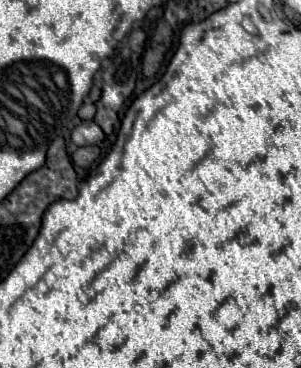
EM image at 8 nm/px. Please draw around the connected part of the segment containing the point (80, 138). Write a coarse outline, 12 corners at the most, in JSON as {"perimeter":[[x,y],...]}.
{"perimeter":[[84,120],[72,132],[76,146],[100,144],[102,128],[94,120]]}

